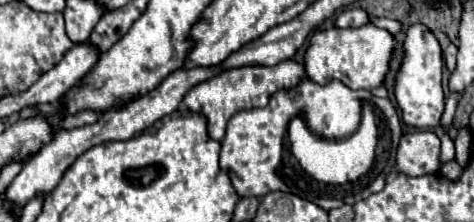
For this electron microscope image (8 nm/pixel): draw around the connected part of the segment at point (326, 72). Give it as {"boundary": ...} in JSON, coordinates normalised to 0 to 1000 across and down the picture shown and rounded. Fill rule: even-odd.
{"boundary":[[[785,104],[759,131],[726,131],[726,140],[700,122],[692,140],[662,149],[641,257],[641,302],[646,302],[646,338],[675,383],[688,383],[692,365],[713,356],[738,401],[781,410],[810,383],[810,356],[823,320],[831,221],[835,221],[831,158]]]}

